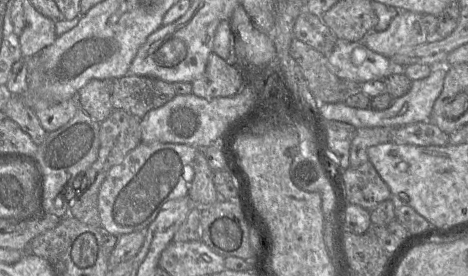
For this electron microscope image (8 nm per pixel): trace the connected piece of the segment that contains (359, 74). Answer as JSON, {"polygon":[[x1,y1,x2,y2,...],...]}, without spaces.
{"polygon":[[338,40,327,56,332,72,340,79,352,83,383,80,392,74,404,73,403,66,373,52,362,42]]}

